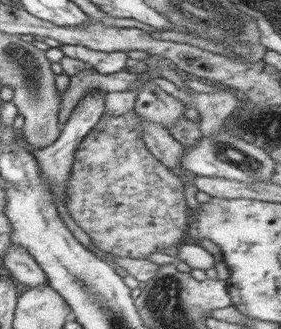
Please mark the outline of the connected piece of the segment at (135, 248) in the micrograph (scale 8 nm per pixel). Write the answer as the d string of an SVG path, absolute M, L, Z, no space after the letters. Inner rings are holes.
M130 110L121 116L105 113L84 137L73 158L72 173L66 194L73 219L92 239L95 247L119 257L147 259L151 253L161 253L168 247L179 247L191 220L191 209L183 195L184 184L168 167L155 159L153 148L142 141L138 114Z

